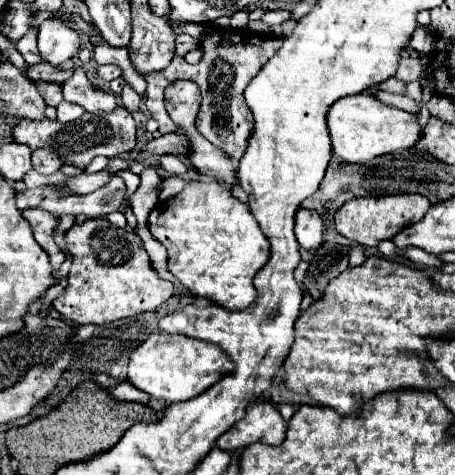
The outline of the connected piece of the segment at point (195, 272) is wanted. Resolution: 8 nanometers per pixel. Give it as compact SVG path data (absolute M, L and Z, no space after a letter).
M214 179L190 181L174 199L158 203L152 209L148 225L154 239L158 239L168 251L168 271L184 287L188 287L192 295L206 297L232 311L240 311L242 307L248 307L256 299L256 289L252 285L252 279L256 271L262 265L266 265L266 259L270 257L270 247L266 247L266 237L262 235L258 221L250 213L250 207L240 199L236 199L226 185Z

